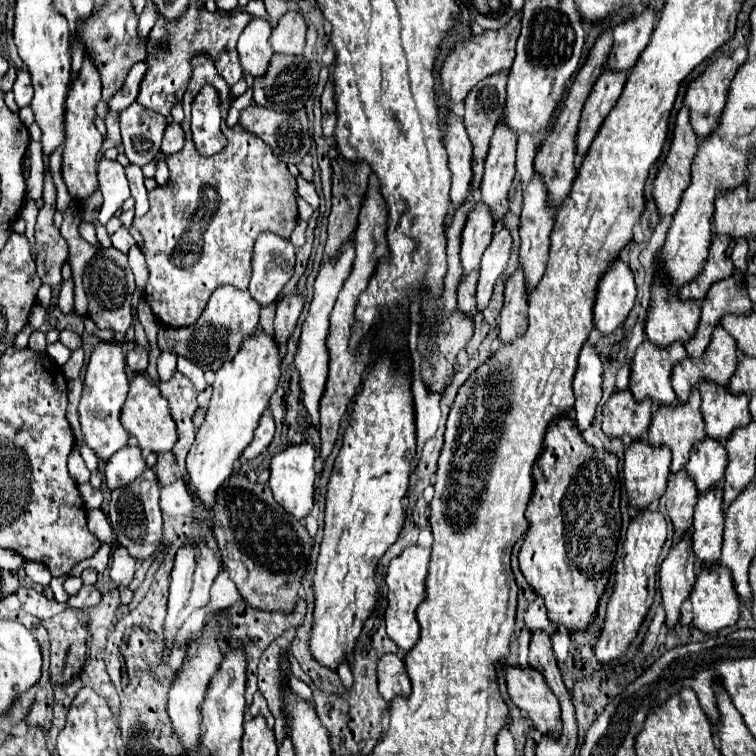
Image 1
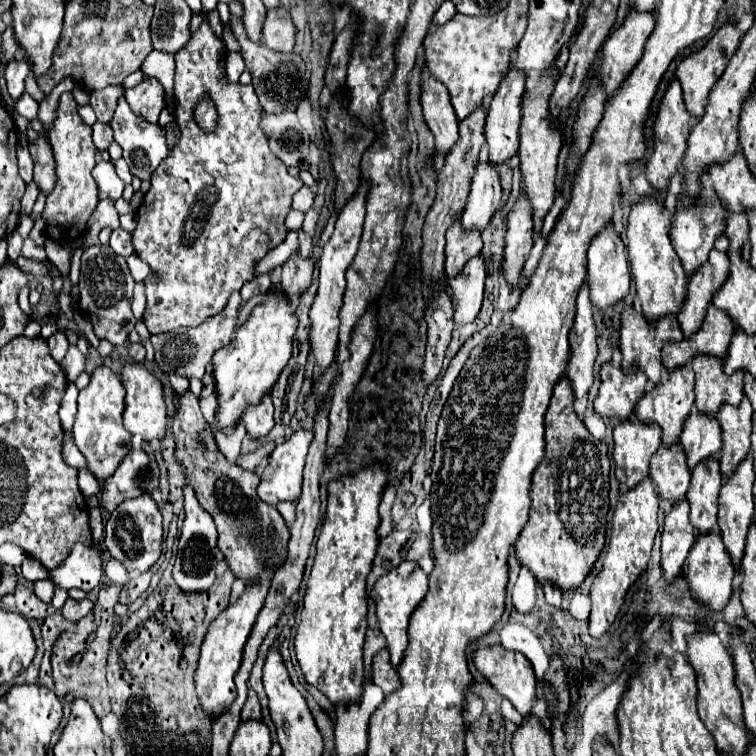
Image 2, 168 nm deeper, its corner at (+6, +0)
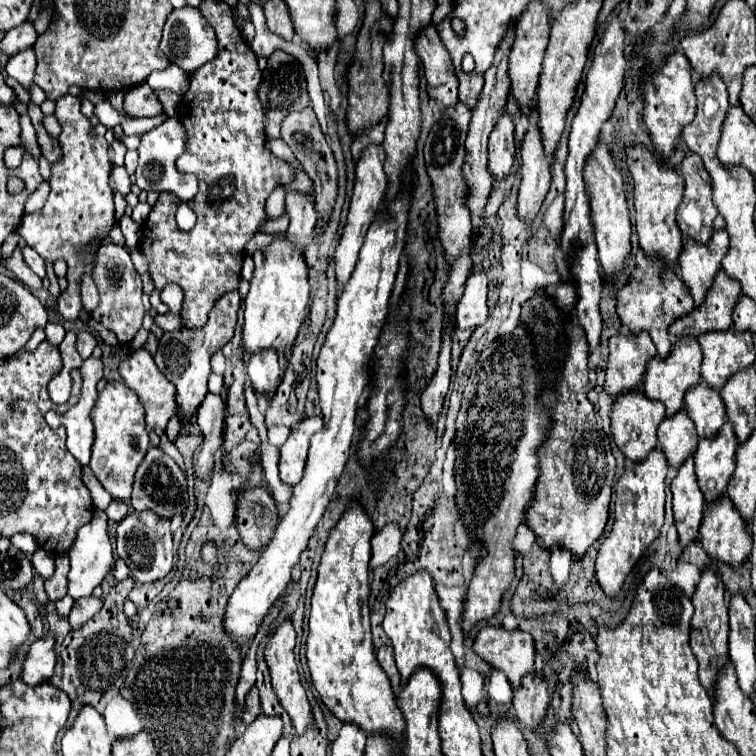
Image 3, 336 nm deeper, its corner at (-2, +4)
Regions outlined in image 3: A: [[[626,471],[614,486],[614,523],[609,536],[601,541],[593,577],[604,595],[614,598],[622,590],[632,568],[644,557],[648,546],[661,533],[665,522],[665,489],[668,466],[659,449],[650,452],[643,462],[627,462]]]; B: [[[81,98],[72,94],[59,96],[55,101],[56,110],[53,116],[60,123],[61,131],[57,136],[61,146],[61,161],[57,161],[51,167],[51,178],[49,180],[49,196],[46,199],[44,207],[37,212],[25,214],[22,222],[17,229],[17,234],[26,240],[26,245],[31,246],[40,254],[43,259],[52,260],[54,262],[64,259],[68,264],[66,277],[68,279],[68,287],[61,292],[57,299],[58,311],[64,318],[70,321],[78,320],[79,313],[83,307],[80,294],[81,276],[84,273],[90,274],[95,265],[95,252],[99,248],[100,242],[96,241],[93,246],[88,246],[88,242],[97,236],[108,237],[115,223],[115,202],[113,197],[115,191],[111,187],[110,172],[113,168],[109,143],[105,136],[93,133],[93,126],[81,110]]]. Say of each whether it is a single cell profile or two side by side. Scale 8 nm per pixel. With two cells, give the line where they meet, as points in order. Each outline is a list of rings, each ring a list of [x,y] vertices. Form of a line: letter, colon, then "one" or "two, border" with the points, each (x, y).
A: one
B: one

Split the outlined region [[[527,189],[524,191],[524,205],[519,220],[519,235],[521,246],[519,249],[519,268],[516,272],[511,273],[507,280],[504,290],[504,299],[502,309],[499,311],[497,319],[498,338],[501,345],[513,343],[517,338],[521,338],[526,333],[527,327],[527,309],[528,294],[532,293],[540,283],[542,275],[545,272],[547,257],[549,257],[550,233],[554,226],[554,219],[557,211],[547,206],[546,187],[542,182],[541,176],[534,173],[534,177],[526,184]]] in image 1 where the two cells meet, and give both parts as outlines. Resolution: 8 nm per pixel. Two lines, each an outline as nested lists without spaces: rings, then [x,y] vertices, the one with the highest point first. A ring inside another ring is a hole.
[[[534,173],[534,177],[526,184],[527,189],[524,191],[524,205],[519,220],[519,235],[521,246],[519,249],[519,265],[523,268],[523,279],[527,294],[532,293],[540,283],[542,275],[545,272],[547,257],[549,257],[550,233],[554,226],[554,219],[557,211],[547,206],[546,187],[542,182],[541,176]]]
[[[521,266],[509,275],[505,284],[504,305],[496,318],[501,345],[513,343],[526,333],[529,300]]]

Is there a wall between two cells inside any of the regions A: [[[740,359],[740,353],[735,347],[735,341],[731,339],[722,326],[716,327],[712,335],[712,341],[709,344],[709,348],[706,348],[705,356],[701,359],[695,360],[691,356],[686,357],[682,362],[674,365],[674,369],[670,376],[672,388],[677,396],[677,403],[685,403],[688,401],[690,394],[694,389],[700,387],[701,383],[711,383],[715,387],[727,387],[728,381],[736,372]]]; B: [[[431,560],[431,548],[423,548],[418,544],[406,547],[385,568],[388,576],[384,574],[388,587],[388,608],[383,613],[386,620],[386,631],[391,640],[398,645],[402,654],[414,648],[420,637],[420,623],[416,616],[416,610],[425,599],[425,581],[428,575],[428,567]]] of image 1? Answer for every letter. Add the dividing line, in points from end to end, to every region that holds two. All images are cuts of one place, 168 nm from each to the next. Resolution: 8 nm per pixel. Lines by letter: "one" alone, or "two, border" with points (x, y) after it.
A: one
B: one

